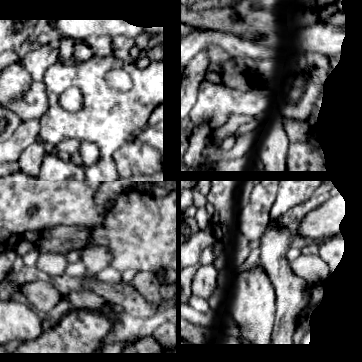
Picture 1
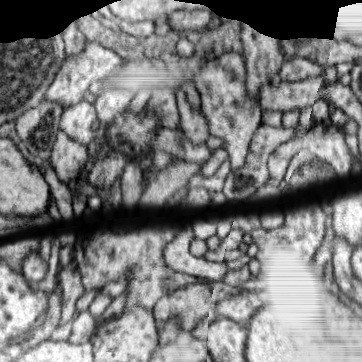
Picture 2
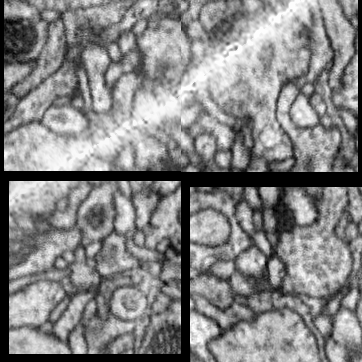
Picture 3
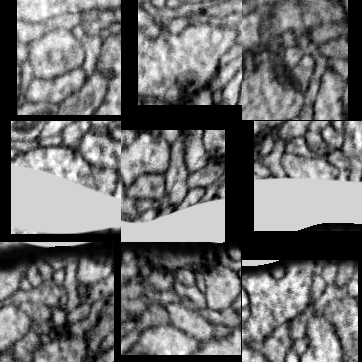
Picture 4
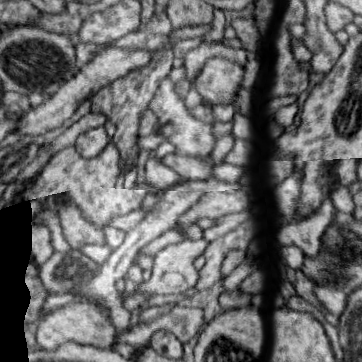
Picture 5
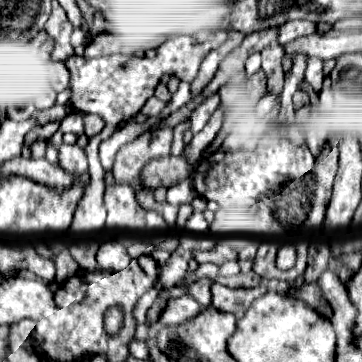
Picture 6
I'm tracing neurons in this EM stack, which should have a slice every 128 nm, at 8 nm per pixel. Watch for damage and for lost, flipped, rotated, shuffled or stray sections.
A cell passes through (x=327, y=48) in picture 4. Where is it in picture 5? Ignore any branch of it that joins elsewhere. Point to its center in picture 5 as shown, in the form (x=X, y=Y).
(x=339, y=18)

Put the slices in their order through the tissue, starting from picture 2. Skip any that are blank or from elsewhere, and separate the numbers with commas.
2, 6, 1, 4, 3, 5

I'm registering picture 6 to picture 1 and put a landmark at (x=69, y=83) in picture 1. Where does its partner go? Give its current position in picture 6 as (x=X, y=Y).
(x=79, y=70)

